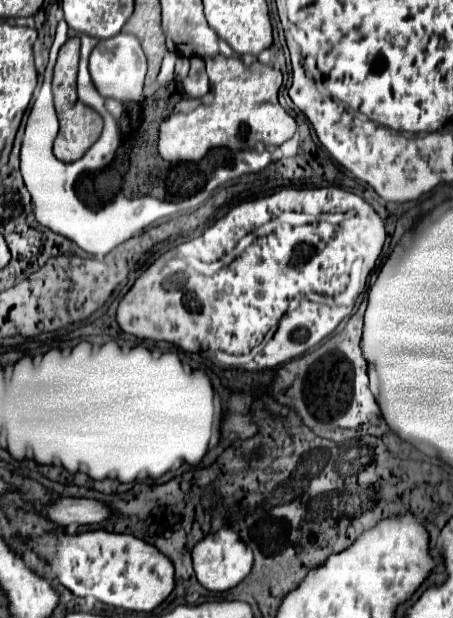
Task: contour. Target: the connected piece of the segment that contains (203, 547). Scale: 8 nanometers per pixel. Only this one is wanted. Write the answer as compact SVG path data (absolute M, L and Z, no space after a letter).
M218 530L206 536L204 540L200 540L192 550L192 560L194 560L194 572L198 582L212 592L226 592L238 586L250 574L254 564L252 550L232 530Z

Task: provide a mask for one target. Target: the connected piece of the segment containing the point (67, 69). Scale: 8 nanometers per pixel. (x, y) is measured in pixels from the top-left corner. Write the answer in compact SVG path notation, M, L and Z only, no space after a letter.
M68 38L66 44L58 52L58 60L54 66L52 78L52 92L54 92L54 106L60 118L60 132L54 140L54 154L62 162L74 162L84 156L84 152L100 138L102 132L102 116L92 110L90 106L78 102L76 94L76 74L78 74L78 58L80 58L80 38Z

